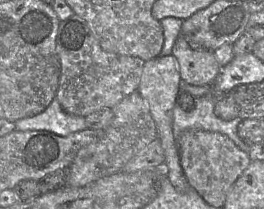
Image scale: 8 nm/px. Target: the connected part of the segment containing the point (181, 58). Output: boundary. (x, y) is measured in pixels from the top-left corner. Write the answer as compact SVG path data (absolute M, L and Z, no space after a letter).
M180 34L173 45L172 55L177 60L179 74L184 83L194 86L214 83L220 66L213 51L192 48Z

